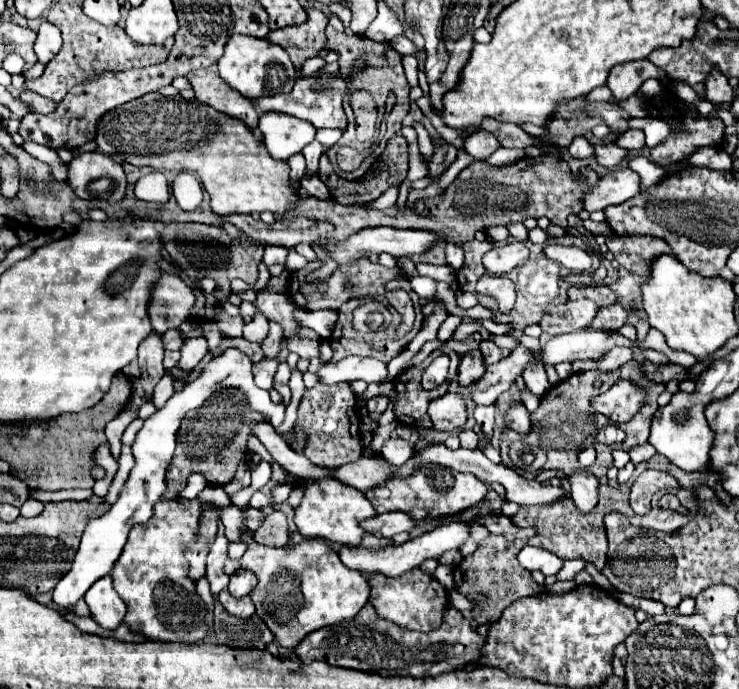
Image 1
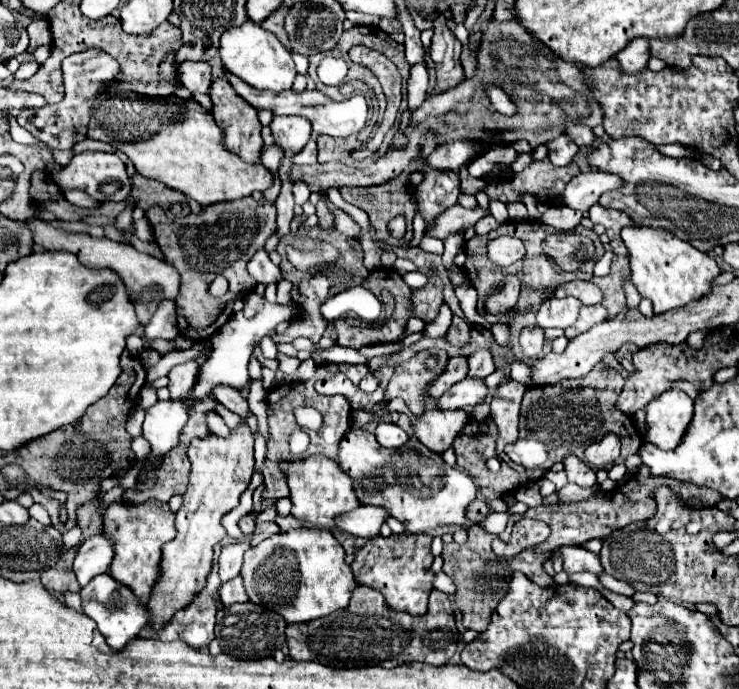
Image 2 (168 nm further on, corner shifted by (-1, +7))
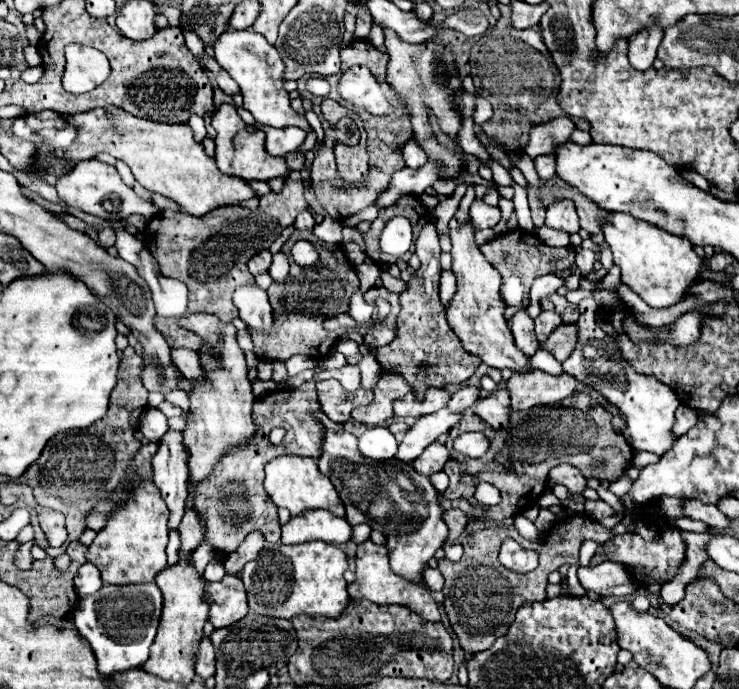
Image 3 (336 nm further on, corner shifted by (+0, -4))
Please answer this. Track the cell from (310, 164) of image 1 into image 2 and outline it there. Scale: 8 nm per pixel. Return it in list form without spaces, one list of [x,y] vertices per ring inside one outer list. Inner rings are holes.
[[[329,205],[329,209],[333,211],[333,215],[335,215],[335,229],[337,231],[341,231],[343,235],[351,235],[351,237],[359,237],[361,235],[361,229],[359,229],[359,225],[345,213],[345,211],[341,211],[341,209],[337,209],[337,207],[331,207]]]

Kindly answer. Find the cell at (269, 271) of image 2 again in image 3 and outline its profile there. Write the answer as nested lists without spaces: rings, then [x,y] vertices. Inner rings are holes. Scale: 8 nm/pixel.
[[[268,250],[264,252],[258,252],[250,262],[248,262],[248,268],[252,272],[252,276],[258,276],[262,272],[266,272],[270,268],[270,262],[272,262],[272,254]]]

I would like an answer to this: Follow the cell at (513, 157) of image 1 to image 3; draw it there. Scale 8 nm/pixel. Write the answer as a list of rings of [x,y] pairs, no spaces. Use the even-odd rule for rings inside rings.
[[[568,116],[554,118],[548,124],[538,124],[532,130],[532,136],[524,147],[524,152],[532,159],[540,154],[552,154],[558,146],[570,142],[570,136],[574,130],[576,126]]]

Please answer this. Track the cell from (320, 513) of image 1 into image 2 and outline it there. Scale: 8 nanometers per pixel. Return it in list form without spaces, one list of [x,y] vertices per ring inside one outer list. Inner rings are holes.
[[[309,455],[293,461],[279,461],[279,469],[285,473],[289,485],[289,499],[293,501],[291,515],[301,519],[303,523],[315,527],[335,527],[335,517],[359,507],[359,501],[353,491],[353,481],[347,477],[333,459],[325,455]]]

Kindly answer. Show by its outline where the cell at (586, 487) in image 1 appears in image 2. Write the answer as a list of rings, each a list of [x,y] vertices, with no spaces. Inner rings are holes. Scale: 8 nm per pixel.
[[[567,455],[563,459],[563,465],[565,465],[565,473],[567,473],[567,479],[571,483],[577,483],[581,487],[593,487],[597,483],[595,479],[595,471],[585,463],[581,461],[577,455]]]

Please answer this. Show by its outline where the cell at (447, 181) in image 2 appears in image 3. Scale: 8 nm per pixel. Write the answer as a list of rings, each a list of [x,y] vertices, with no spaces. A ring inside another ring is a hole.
[[[428,222],[416,240],[416,254],[422,266],[408,280],[408,288],[400,294],[402,310],[398,314],[398,334],[392,344],[378,348],[378,362],[386,372],[400,372],[412,386],[418,398],[424,396],[424,390],[430,386],[446,386],[466,382],[478,364],[482,362],[474,354],[466,352],[446,322],[444,308],[438,298],[438,280],[440,280],[440,242],[432,222]],[[420,364],[430,364],[428,370],[420,370]]]

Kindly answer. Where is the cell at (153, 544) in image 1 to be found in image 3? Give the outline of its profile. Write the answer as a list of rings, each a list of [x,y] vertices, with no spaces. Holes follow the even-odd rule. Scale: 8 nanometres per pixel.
[[[144,480],[140,484],[140,488],[136,490],[134,498],[130,498],[124,508],[118,508],[112,514],[106,528],[102,528],[98,532],[96,540],[88,548],[86,558],[88,558],[88,562],[96,564],[96,568],[100,568],[102,580],[106,584],[146,584],[146,582],[152,582],[156,572],[166,568],[166,544],[168,544],[168,508],[166,508],[162,496],[158,494],[158,488],[152,484],[152,480]]]

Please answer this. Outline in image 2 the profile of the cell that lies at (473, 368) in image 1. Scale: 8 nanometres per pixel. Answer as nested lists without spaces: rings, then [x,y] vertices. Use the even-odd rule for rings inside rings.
[[[453,357],[449,359],[445,371],[433,381],[429,383],[427,395],[429,397],[441,397],[445,391],[449,391],[457,381],[467,377],[467,359],[465,357]]]

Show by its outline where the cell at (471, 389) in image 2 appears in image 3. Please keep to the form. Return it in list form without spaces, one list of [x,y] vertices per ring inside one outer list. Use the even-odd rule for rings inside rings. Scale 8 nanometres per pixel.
[[[442,408],[434,414],[420,416],[414,426],[406,432],[404,440],[398,446],[396,458],[402,462],[412,462],[422,454],[422,450],[438,440],[442,434],[446,434],[458,420],[462,418],[462,412],[450,412],[448,408]]]

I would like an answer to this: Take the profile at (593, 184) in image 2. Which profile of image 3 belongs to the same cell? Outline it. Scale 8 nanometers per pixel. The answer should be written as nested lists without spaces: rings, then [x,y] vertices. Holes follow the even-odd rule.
[[[554,200],[552,204],[548,204],[546,208],[546,226],[556,228],[556,230],[564,230],[564,232],[578,232],[580,224],[578,224],[578,214],[576,214],[576,206],[572,200]]]

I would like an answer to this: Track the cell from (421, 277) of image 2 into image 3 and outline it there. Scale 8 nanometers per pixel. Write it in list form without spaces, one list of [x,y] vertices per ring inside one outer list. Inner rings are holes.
[[[388,272],[382,274],[382,284],[384,284],[384,288],[388,288],[390,292],[396,292],[396,294],[402,294],[406,290],[406,282],[400,278],[392,278]]]

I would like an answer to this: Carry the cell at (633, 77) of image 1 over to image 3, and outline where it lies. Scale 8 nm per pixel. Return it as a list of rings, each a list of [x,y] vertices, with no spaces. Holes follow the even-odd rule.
[[[644,28],[644,32],[640,32],[640,36],[634,36],[630,40],[628,60],[636,70],[646,72],[648,68],[652,68],[662,36],[664,36],[664,32],[660,32],[660,28]]]

